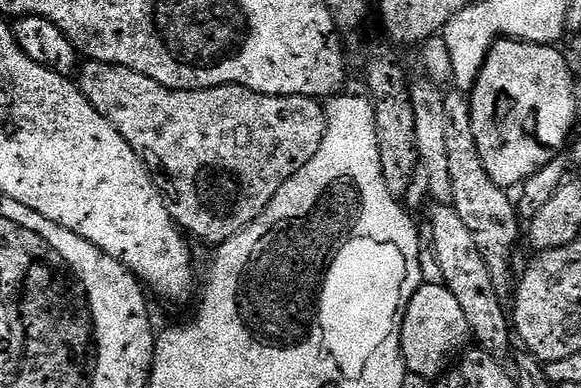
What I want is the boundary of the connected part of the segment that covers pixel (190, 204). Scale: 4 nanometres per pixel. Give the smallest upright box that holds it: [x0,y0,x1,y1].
[77,61,327,247]

